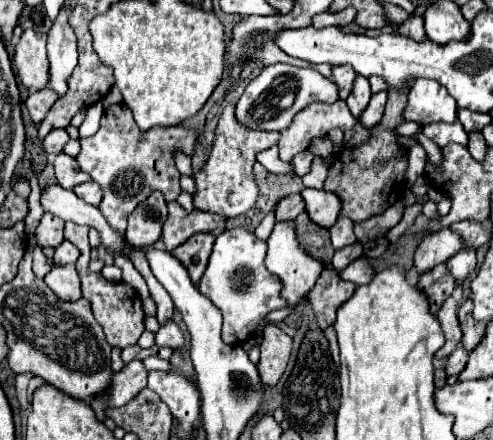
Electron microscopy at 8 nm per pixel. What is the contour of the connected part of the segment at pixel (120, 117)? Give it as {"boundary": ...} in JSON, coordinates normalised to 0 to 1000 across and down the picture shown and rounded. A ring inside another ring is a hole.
{"boundary":[[[243,232],[211,250],[203,295],[191,309],[183,309],[178,318],[162,314],[162,345],[154,364],[162,382],[207,423],[211,450],[199,468],[207,491],[219,500],[219,509],[227,509],[227,518],[252,532],[260,486],[284,459],[292,459],[312,432],[325,432],[341,459],[361,450],[369,432],[365,432],[365,391],[357,386],[353,373],[353,345],[365,341],[377,355],[389,355],[394,327],[398,295],[373,286],[308,291],[300,300],[288,300],[276,286],[260,241]]]}

